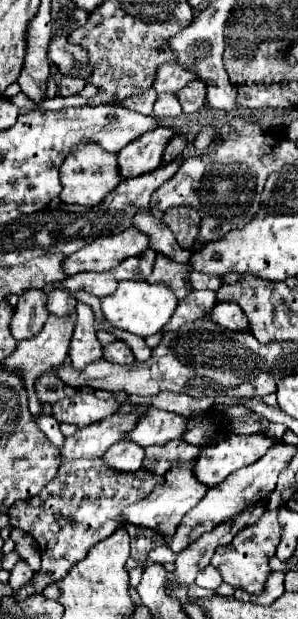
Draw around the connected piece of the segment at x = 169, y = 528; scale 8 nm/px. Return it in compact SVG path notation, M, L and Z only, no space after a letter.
M196 460L186 464L175 463L173 467L164 474L166 482L162 486L156 486L154 492L150 496L146 496L144 500L130 504L124 510L124 520L136 526L144 526L144 528L152 528L164 536L172 536L180 524L180 520L184 518L186 512L190 512L206 494L206 486L202 486L202 482L198 482L196 474L194 474L194 464Z

